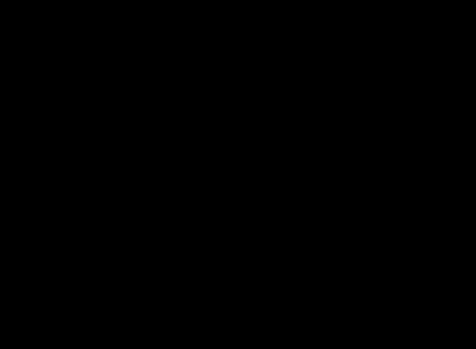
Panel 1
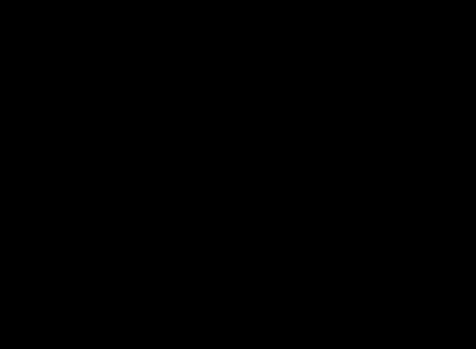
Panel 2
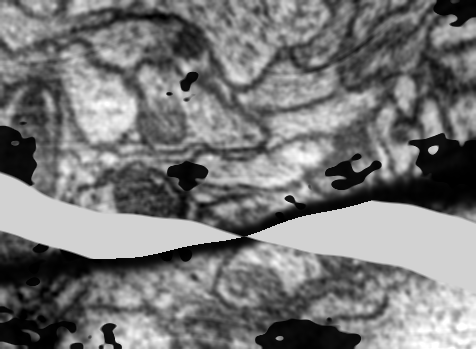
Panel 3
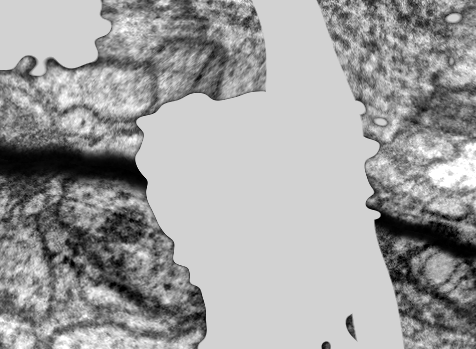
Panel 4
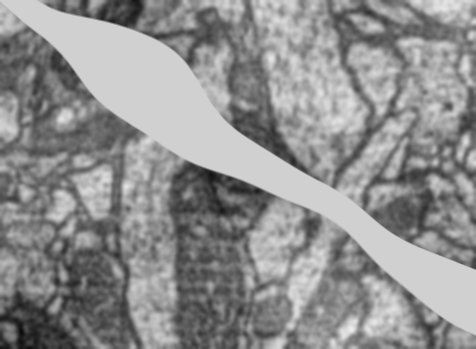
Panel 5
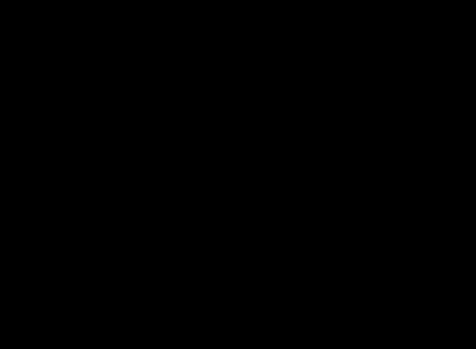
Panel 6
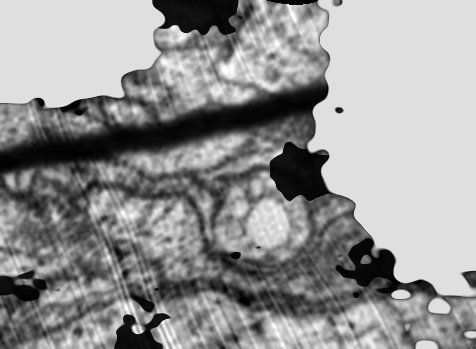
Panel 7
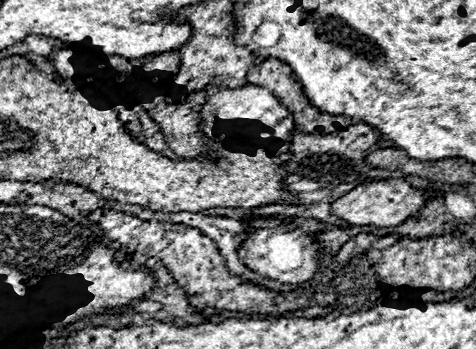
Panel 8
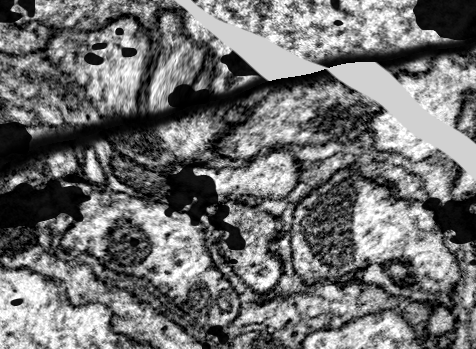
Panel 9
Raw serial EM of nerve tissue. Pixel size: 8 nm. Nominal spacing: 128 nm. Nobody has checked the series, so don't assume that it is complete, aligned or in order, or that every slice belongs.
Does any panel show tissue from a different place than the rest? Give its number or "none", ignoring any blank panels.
5

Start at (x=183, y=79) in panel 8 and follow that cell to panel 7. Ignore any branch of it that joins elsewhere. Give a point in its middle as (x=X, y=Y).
(x=188, y=72)

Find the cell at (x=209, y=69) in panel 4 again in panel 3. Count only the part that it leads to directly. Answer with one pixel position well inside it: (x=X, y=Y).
(x=283, y=89)

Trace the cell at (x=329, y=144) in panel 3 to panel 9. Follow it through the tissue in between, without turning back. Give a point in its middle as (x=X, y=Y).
(x=273, y=175)

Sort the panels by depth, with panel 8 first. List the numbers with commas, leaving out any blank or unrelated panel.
8, 7, 4, 9, 3

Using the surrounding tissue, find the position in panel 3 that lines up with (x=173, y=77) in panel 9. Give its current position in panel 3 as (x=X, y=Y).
(x=309, y=64)

